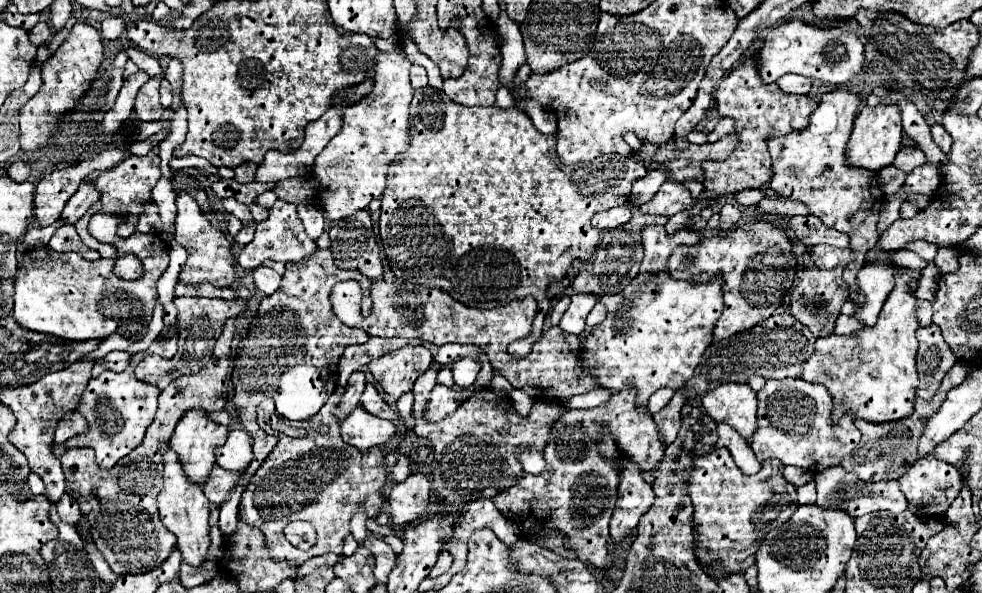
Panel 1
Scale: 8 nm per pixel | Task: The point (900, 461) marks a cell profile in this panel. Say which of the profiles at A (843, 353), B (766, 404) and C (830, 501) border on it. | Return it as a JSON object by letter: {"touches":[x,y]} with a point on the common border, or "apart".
{"A":{"touches":[888,421]},"B":{"touches":[857,444]},"C":{"touches":[862,479]}}

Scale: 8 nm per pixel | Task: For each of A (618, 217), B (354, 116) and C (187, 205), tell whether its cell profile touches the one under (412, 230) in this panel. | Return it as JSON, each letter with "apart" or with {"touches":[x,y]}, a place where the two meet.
{"A":{"touches":[602,211]},"B":{"touches":[404,149]},"C":"apart"}

